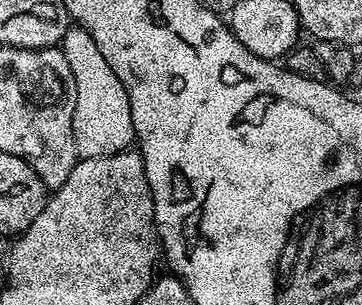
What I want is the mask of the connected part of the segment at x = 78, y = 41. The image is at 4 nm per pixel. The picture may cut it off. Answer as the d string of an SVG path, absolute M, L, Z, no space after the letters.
M79 27L68 28L64 33L62 48L68 54L70 71L74 71L76 106L72 126L77 154L85 158L125 152L133 144L136 135L126 87L122 87L110 63L106 63L106 55L98 51L98 43L94 43L86 30Z

